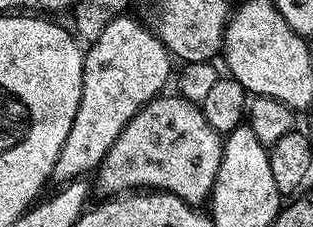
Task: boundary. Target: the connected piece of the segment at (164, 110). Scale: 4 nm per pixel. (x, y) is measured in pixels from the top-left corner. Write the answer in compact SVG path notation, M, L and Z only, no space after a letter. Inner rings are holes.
M162 95L154 101L148 101L133 116L131 123L123 127L119 139L115 139L96 174L97 185L105 195L124 195L130 191L164 191L174 193L176 197L190 203L210 200L225 151L222 134L217 133L211 123L207 123L198 102L189 101L182 95L169 96Z

